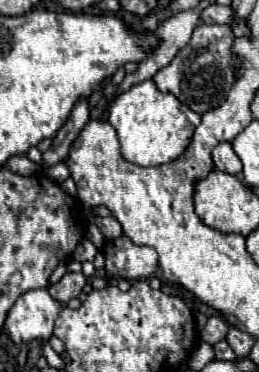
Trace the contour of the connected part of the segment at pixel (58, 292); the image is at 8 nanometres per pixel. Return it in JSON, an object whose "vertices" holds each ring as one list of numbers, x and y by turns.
{"vertices":[[69,272,65,274,57,284,53,284,49,288,49,294,59,300,59,302,69,302,71,298,77,298,83,290,83,286,87,284,87,278,83,274,75,274,75,272]]}

